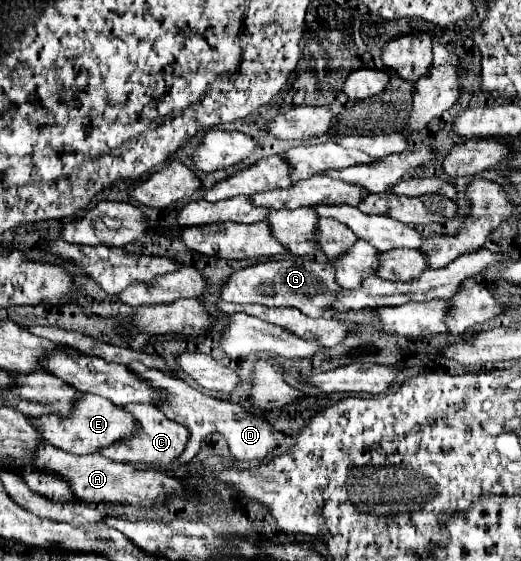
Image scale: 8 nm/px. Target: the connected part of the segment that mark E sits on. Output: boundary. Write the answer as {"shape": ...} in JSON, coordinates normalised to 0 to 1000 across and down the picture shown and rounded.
{"shape":[[[155,702],[155,709],[148,709],[140,742],[90,738],[79,745],[63,745],[63,756],[75,763],[75,770],[86,777],[94,791],[132,809],[186,809],[202,795],[213,795],[232,781],[248,781],[248,774],[263,766],[259,745],[236,724],[225,724],[205,709],[186,709],[179,702]]]}

